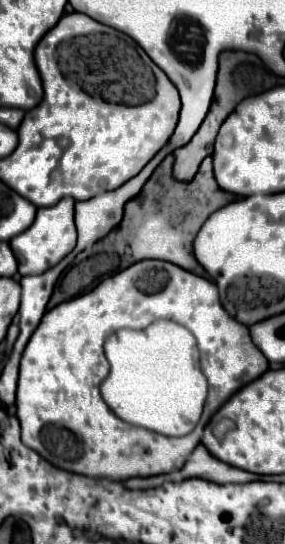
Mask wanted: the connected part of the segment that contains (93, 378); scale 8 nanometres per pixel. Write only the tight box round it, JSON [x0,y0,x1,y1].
[16,259,268,479]

